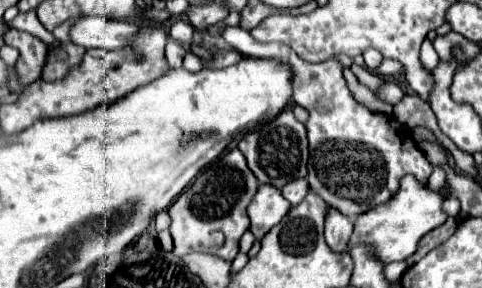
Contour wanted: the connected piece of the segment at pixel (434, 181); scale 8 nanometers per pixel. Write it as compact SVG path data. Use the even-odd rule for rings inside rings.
M433 166L433 172L429 176L429 186L433 186L437 190L437 188L445 186L445 178L447 178L445 168L443 166Z

